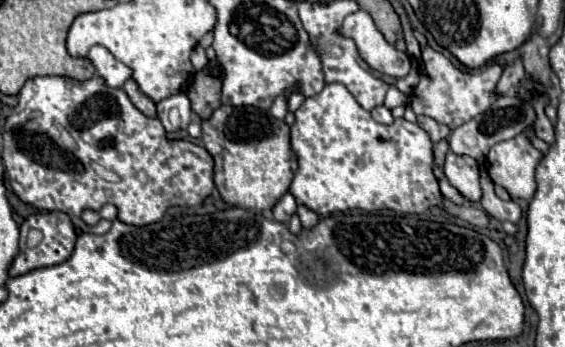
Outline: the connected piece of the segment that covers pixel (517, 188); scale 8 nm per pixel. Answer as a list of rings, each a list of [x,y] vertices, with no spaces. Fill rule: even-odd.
[[[531,128],[523,130],[519,136],[511,138],[511,140],[505,140],[505,142],[495,144],[495,146],[491,148],[491,152],[487,154],[487,164],[489,164],[487,170],[489,170],[491,180],[493,180],[495,184],[503,186],[503,188],[511,194],[513,200],[519,200],[519,198],[531,200],[531,196],[535,194],[535,168],[537,168],[537,164],[541,162],[543,154],[531,144],[531,140],[529,140],[529,136],[527,136],[529,130],[531,130]]]

